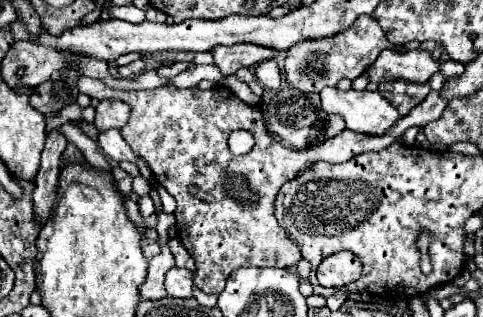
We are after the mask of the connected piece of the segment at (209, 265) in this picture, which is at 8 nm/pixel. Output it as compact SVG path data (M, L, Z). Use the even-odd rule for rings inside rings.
M81 76L77 84L79 92L87 96L97 96L99 100L115 98L131 106L131 118L121 128L121 136L135 154L147 160L157 182L175 198L177 236L197 264L195 286L207 294L221 294L227 276L241 266L297 266L301 260L299 248L277 224L273 200L281 186L297 178L307 164L319 160L337 164L369 150L387 148L407 128L437 120L447 106L447 100L433 90L393 126L389 136L365 136L343 130L339 136L319 146L293 150L285 148L265 130L261 108L245 104L229 88L217 86L213 90L199 90L197 86L177 88L169 84L155 90L123 92L87 76ZM233 130L249 130L255 136L255 146L249 154L233 156L229 152L227 138ZM191 186L195 186L195 194L189 192Z

